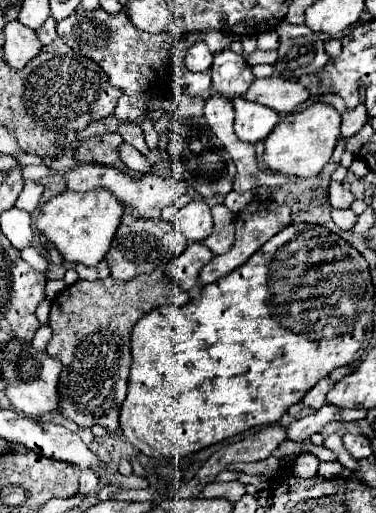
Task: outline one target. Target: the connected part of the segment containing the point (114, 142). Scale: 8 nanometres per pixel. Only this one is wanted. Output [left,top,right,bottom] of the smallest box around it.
[73,132,141,176]

